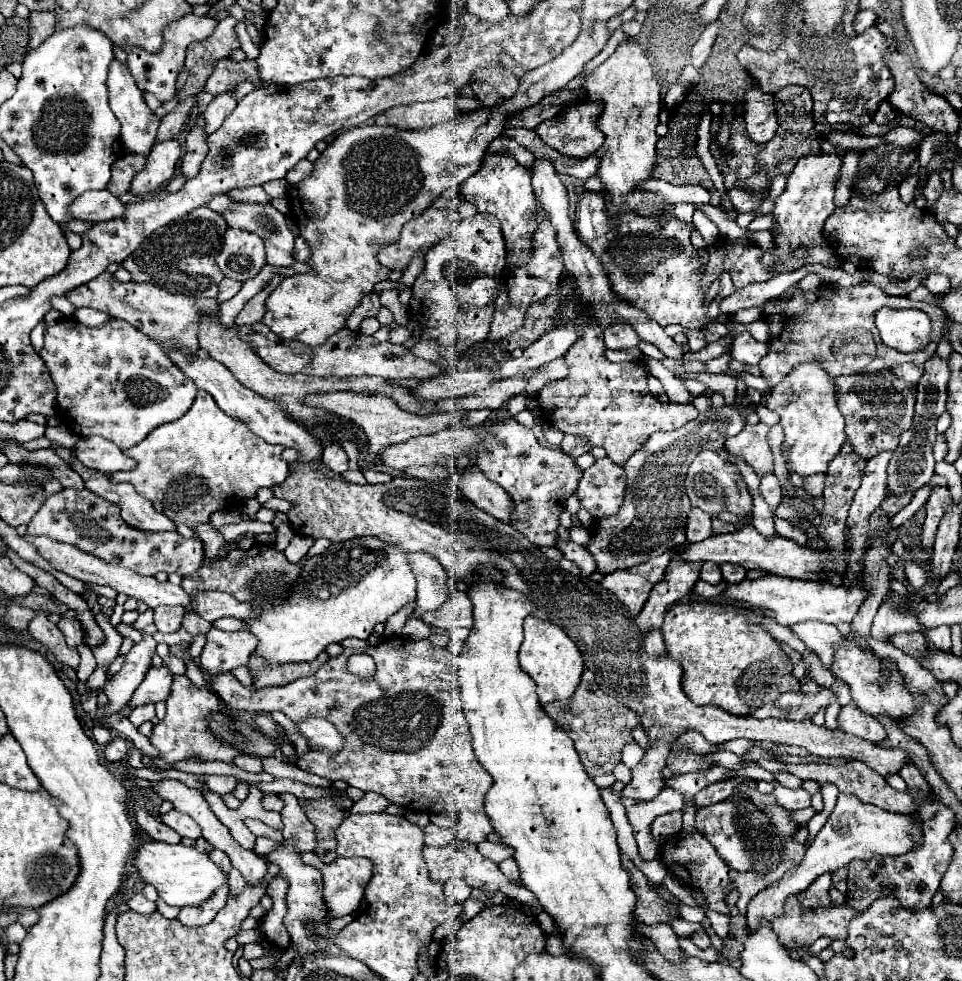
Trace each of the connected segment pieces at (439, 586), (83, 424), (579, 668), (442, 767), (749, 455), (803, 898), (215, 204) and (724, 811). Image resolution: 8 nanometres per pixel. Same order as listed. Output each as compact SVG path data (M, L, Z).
M424 552L408 554L408 560L418 580L418 598L416 598L414 616L420 618L422 612L438 610L448 600L452 592L450 574L438 564L438 560L434 560Z
M62 318L54 326L44 330L44 348L40 358L50 370L56 386L58 412L64 424L72 428L76 436L102 436L112 440L120 450L128 450L142 442L156 426L178 420L188 412L196 398L196 384L154 344L148 336L142 336L132 324L112 318L102 328L86 328L74 318Z
M526 616L524 620L524 642L520 646L520 666L526 674L530 674L538 686L536 694L540 704L548 704L554 700L568 700L580 682L584 672L584 660L576 644L568 638L568 634L550 622L538 620L536 616Z
M402 636L386 638L380 646L366 646L366 648L364 648L364 652L370 654L370 656L374 658L374 662L376 662L376 672L374 672L374 676L362 680L362 678L354 676L354 674L348 670L348 658L350 658L352 652L354 652L354 650L346 648L346 650L342 650L340 656L328 658L328 662L326 662L314 676L306 676L306 678L302 678L302 680L296 680L296 682L290 682L290 684L278 686L278 688L246 688L246 686L242 686L230 672L226 672L226 674L222 674L222 676L218 676L218 674L216 674L216 676L210 676L210 682L212 682L212 690L214 690L230 708L248 710L248 712L274 712L274 710L282 710L292 722L302 720L302 718L306 718L306 716L320 716L320 718L326 718L326 720L330 720L332 724L336 724L336 728L340 730L340 734L342 734L344 740L346 740L342 752L330 756L330 754L320 752L320 750L310 750L304 758L298 760L298 766L300 766L302 770L312 772L312 774L318 774L318 776L324 776L324 778L328 778L328 780L332 780L332 782L334 782L334 780L344 780L344 782L348 782L350 786L360 788L362 792L376 792L376 794L388 798L392 804L400 804L400 806L404 806L404 808L422 810L422 812L444 812L444 810L446 810L446 812L454 812L454 814L458 816L456 826L454 826L456 838L458 838L458 840L468 840L468 842L474 842L474 844L486 840L486 836L494 830L492 824L490 824L490 820L488 820L488 816L486 816L486 812L484 812L484 796L486 796L488 788L492 786L492 776L482 768L482 764L478 764L478 760L476 760L476 756L474 756L474 750L472 750L472 736L470 736L470 732L468 732L468 722L466 722L464 712L462 712L460 688L458 688L458 682L456 682L456 666L452 664L452 658L454 658L454 656L452 656L446 648L440 648L440 646L432 644L430 640L408 640L408 638L402 638Z
M746 424L740 434L724 444L732 456L742 458L760 478L774 472L774 454L768 446L768 430L766 424Z
M822 874L822 876L818 876L818 880L814 880L814 884L810 884L810 888L806 888L806 892L798 894L798 900L806 908L828 906L830 904L828 888L830 888L830 874Z
M218 194L210 204L208 204L208 208L212 208L214 212L218 212L218 214L224 214L226 210L228 210L228 206L232 204L232 200L228 198L228 196L224 196L224 194Z
M736 794L718 804L698 808L696 812L696 830L716 848L718 856L736 872L758 872L764 874L772 870L782 860L784 842L778 836L770 816L766 816L758 806L744 796Z

